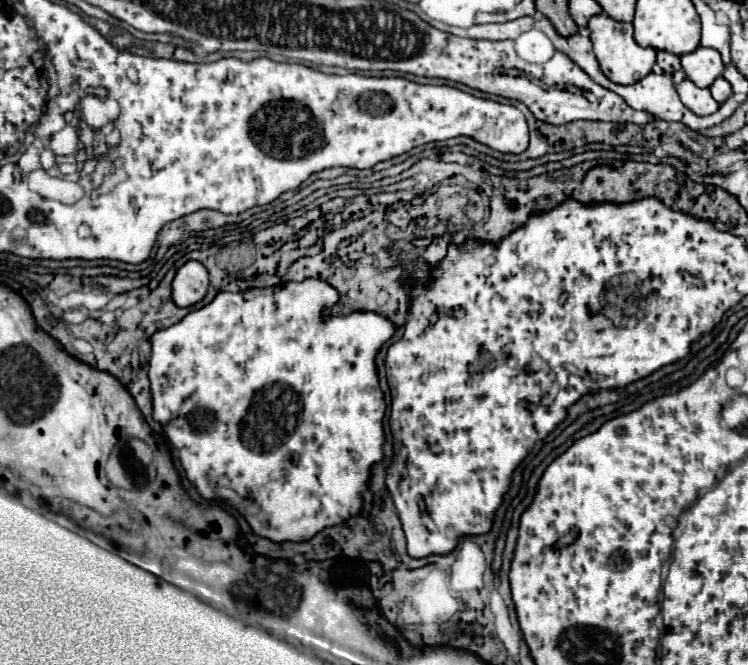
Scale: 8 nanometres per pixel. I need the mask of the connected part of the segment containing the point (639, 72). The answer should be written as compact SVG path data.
M600 13L590 19L588 29L590 29L590 39L594 45L596 59L602 67L602 73L610 81L620 83L620 85L632 85L652 71L652 65L656 63L656 51L652 47L640 47L634 41L632 23L620 23L620 21L614 21L612 17L608 17L606 13Z

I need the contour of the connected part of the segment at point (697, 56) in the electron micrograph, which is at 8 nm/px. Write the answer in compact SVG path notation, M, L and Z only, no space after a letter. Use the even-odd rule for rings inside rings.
M698 47L696 51L682 55L680 63L686 77L694 81L698 87L710 87L712 81L724 71L720 53L716 53L716 49L706 47Z

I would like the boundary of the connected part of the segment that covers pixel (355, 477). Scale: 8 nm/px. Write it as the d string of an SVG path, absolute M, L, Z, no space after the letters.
M306 279L302 283L286 283L266 289L248 289L244 293L218 293L216 299L196 311L190 311L188 317L178 321L172 327L160 329L152 335L152 357L150 357L150 389L152 389L152 409L154 419L162 425L164 433L172 441L178 459L186 471L186 477L196 485L198 493L204 499L240 499L244 507L238 507L246 517L256 535L266 537L274 543L282 541L308 541L324 527L344 523L348 517L354 517L362 509L362 493L368 483L370 467L378 463L384 453L384 427L382 417L386 411L384 395L378 387L378 375L374 367L374 357L382 343L394 335L394 325L380 317L378 313L362 311L346 317L328 317L322 321L320 311L332 307L338 301L338 291L320 279Z

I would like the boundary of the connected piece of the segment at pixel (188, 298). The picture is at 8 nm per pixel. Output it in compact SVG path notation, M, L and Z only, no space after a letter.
M198 261L182 265L172 283L172 299L178 307L190 307L202 301L208 293L208 271Z

